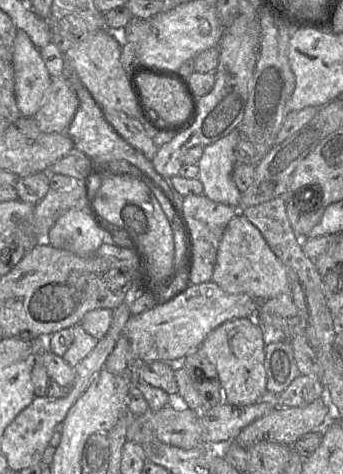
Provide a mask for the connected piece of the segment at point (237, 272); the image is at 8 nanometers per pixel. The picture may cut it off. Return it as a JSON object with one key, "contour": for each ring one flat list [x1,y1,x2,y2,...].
{"contour":[[239,212,222,234,211,281,230,294,245,294,255,301,289,293,290,288,286,267,269,248,260,231]]}

